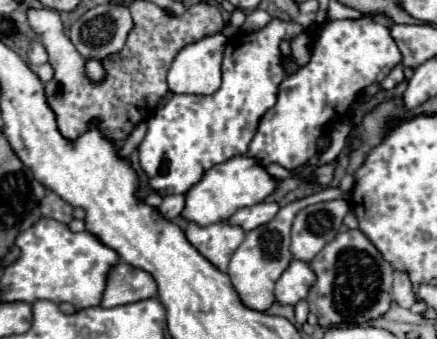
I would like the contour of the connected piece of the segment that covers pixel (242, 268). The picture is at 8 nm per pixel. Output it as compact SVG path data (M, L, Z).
M325 187L315 195L309 195L309 197L297 199L293 203L287 203L285 207L279 209L279 213L275 215L273 221L269 221L269 223L265 223L265 225L247 233L245 241L239 245L239 249L231 257L231 263L229 263L229 269L227 269L227 273L231 277L231 283L237 289L239 299L243 301L245 307L265 313L275 303L275 283L289 269L289 265L293 261L293 255L289 251L289 243L291 243L291 225L293 225L295 215L307 205L327 201L327 199L339 199L339 197L347 199L349 193L343 193L341 189L335 189L335 187Z

